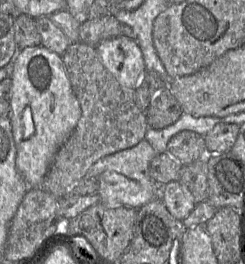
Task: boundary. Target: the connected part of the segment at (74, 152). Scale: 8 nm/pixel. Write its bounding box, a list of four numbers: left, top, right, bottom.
[41,42,148,198]

